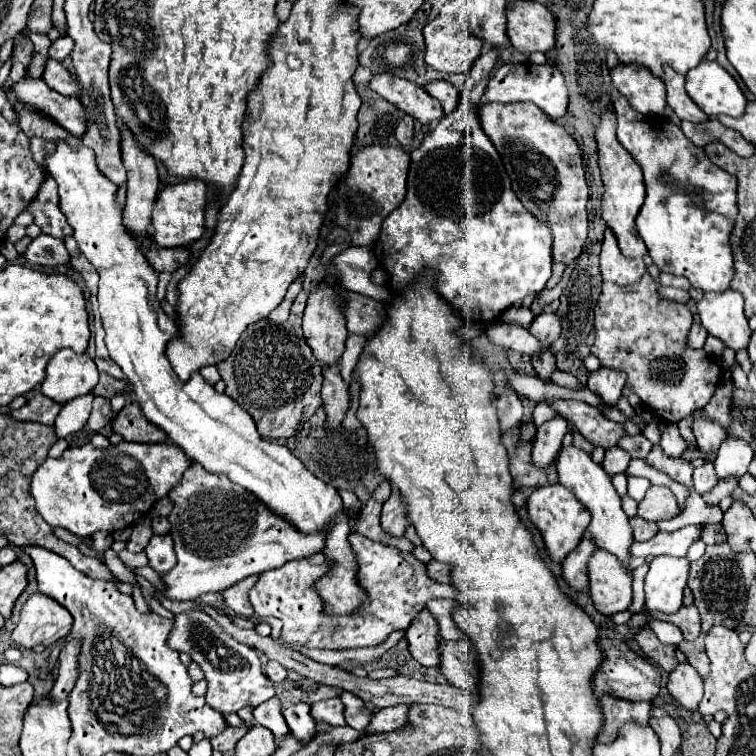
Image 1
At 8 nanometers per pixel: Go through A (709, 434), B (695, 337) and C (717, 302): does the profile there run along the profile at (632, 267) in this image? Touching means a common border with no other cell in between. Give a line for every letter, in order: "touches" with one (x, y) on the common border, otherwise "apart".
A: apart
B: apart
C: apart

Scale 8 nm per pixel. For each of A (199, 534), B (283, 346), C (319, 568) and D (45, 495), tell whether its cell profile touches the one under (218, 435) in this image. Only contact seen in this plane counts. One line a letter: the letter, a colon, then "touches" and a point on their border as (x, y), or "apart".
A: touches (262, 501)
B: touches (252, 420)
C: touches (355, 577)
D: touches (180, 448)

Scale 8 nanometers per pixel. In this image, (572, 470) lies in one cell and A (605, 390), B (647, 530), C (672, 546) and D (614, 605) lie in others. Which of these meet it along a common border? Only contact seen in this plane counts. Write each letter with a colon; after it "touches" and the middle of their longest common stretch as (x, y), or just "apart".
A: apart
B: touches (632, 530)
C: touches (630, 550)
D: touches (614, 556)

